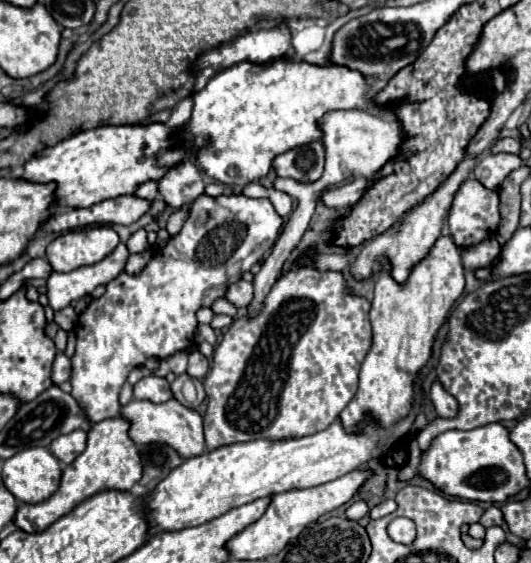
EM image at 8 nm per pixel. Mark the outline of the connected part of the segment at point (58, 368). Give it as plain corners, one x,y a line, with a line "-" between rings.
57,353
55,363
53,363
53,381
57,385
61,385
61,383
69,381
69,377
71,377
71,359
63,353

